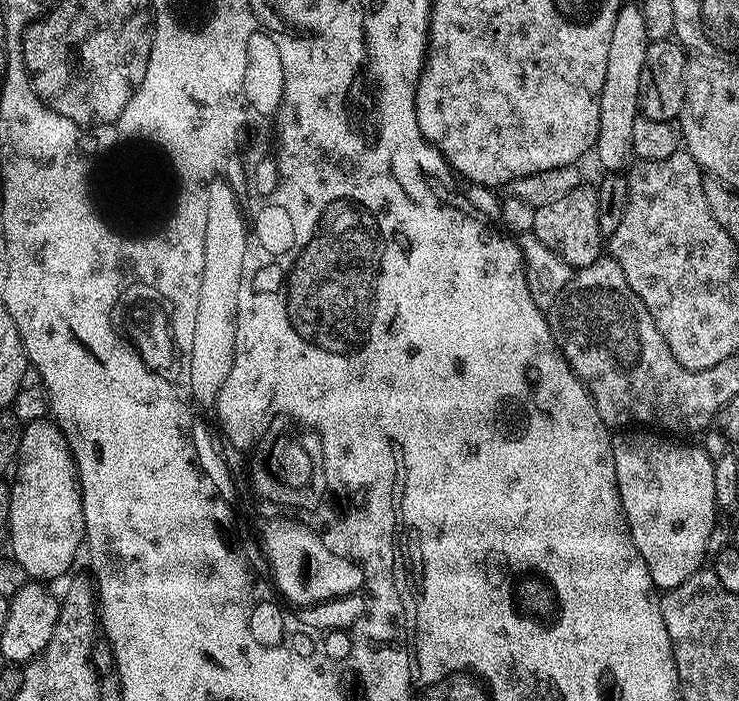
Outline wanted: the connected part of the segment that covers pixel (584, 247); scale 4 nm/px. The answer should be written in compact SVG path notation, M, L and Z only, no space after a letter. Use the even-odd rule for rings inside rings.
M581 186L563 198L536 209L531 232L575 270L590 266L602 256L602 237L598 230L598 194L595 187Z

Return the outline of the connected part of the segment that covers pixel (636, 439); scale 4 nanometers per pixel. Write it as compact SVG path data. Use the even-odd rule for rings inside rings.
M624 430L621 432L624 432L621 436L616 434L612 438L614 470L618 482L618 494L624 507L624 517L628 520L628 529L632 535L632 541L634 546L638 546L638 554L642 554L642 558L646 562L646 570L655 582L657 589L677 588L682 582L686 582L686 578L690 578L690 574L694 574L705 567L706 561L709 559L708 543L712 540L712 531L716 528L716 515L718 515L716 495L714 494L714 461L711 456L706 454L706 450L699 443L683 444L680 441L683 439L673 438L671 435L661 434L656 430Z

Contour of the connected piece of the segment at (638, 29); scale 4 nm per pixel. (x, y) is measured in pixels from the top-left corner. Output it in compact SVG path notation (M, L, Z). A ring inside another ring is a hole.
M621 3L618 18L614 22L614 34L610 34L610 55L606 61L606 82L602 86L598 138L594 149L594 156L600 159L604 170L623 169L623 164L627 165L633 159L634 118L640 115L642 62L646 62L646 50L649 43L646 22L642 22L642 10L639 3Z

